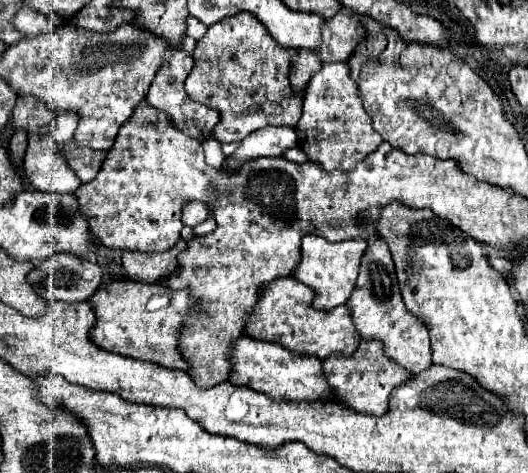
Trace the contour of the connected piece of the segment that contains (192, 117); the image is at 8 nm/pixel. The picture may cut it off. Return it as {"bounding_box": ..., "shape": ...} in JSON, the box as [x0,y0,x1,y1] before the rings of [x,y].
{"bounding_box":[145,48,217,142],"shape":[[[175,48],[173,52],[167,52],[167,54],[165,54],[165,60],[163,60],[163,66],[161,66],[161,70],[157,72],[157,76],[155,76],[153,84],[151,84],[149,94],[147,94],[145,100],[147,100],[149,106],[153,106],[153,108],[157,108],[157,110],[161,110],[161,112],[165,112],[165,114],[169,116],[169,120],[171,120],[179,130],[183,130],[183,132],[187,132],[187,134],[191,134],[191,136],[197,136],[197,138],[203,142],[205,138],[211,138],[211,134],[213,134],[213,128],[215,128],[215,124],[217,124],[217,110],[211,110],[211,108],[205,108],[205,106],[193,102],[193,100],[187,96],[187,92],[183,90],[183,82],[185,82],[187,74],[191,72],[193,64],[195,64],[195,62],[193,62],[193,56],[187,54],[187,52],[181,52],[181,50],[177,50],[177,48]]]}

